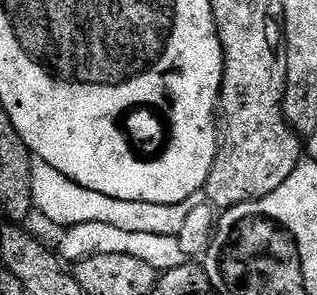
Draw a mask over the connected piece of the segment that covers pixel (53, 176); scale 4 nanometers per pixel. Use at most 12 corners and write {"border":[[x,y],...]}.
{"border":[[33,160],[32,203],[50,224],[110,223],[175,237],[191,200],[110,199]]}

